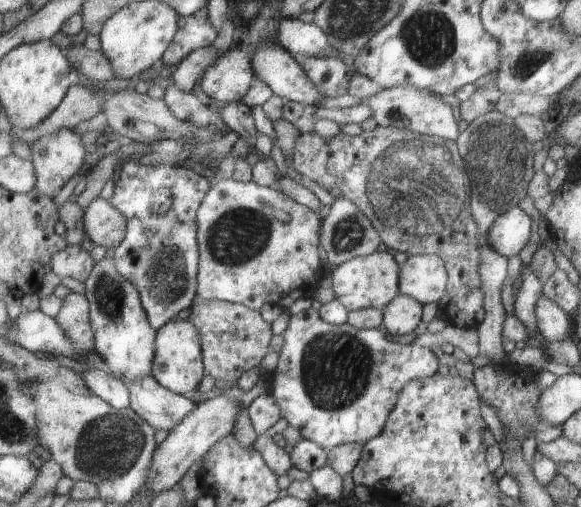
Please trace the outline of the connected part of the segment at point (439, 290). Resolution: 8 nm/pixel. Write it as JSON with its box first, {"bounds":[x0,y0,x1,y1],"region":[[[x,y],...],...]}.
{"bounds":[399,254,449,306],"region":[[[412,254],[400,265],[399,294],[439,306],[446,295],[449,273],[437,254]]]}

